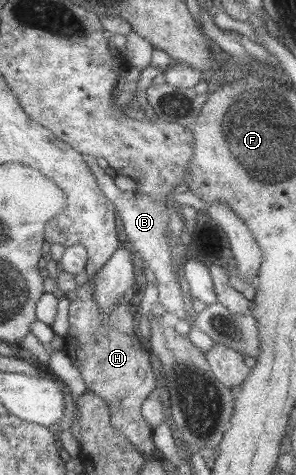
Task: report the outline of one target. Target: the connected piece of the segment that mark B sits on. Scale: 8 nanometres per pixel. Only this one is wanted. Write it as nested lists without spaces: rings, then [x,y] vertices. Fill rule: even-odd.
[[[89,160],[90,170],[94,173],[97,185],[110,203],[115,207],[126,235],[126,245],[130,250],[136,251],[146,268],[154,273],[157,281],[158,302],[163,306],[163,310],[176,316],[178,320],[186,321],[186,311],[184,310],[184,300],[179,283],[174,278],[174,272],[170,268],[171,256],[168,250],[168,243],[164,238],[164,233],[168,228],[168,204],[156,204],[151,196],[134,191],[122,191],[114,185],[113,178],[106,175],[103,168],[98,167],[96,162]]]

